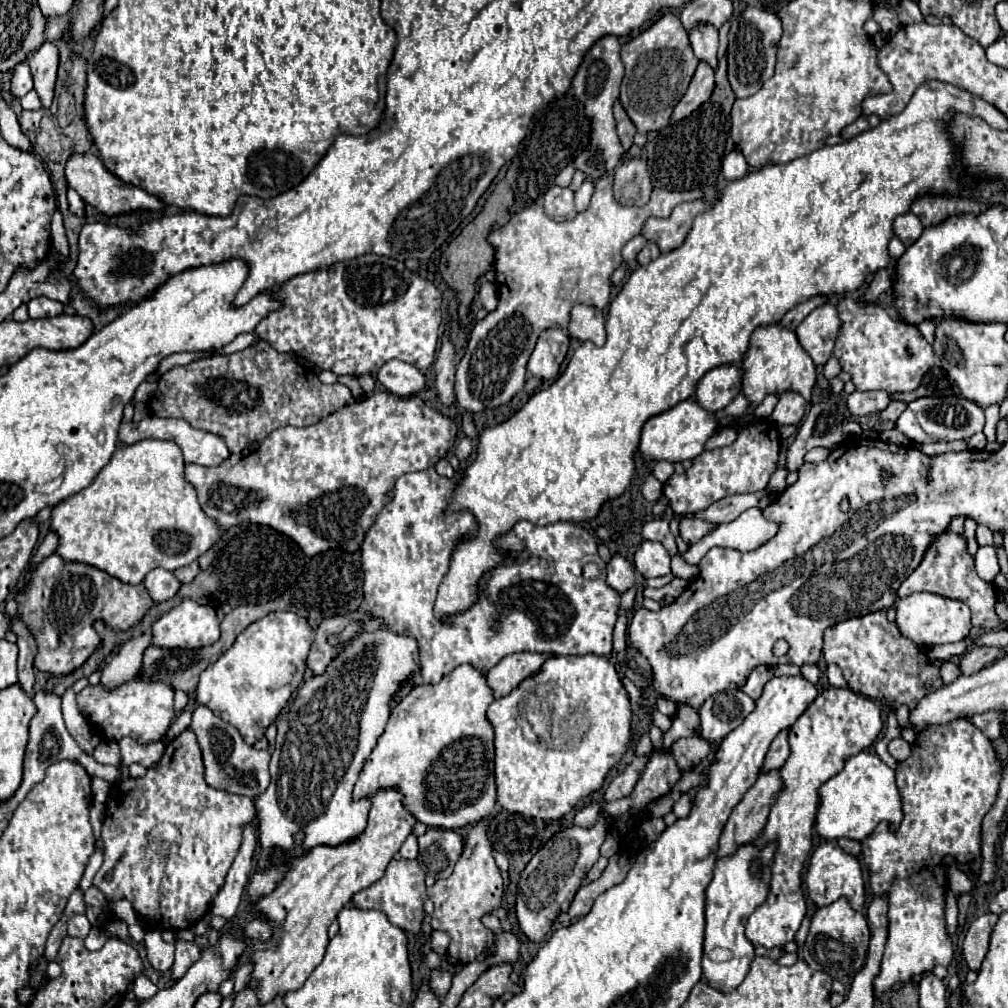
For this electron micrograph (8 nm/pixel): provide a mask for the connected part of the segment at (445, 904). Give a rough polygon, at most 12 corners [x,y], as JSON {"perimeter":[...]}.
{"perimeter":[[471,824],[453,874],[429,888],[433,930],[473,962],[491,944],[481,924],[503,898],[489,838]]}

